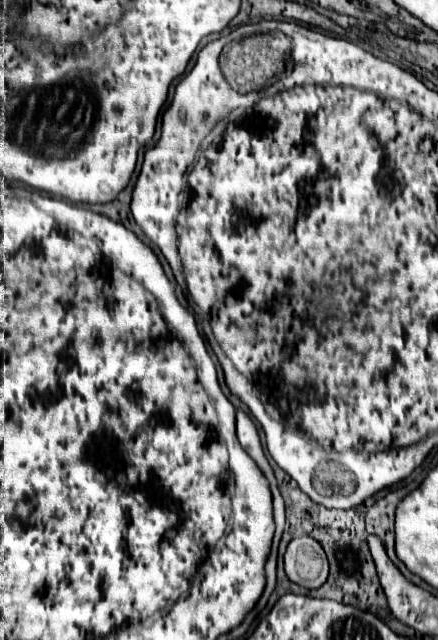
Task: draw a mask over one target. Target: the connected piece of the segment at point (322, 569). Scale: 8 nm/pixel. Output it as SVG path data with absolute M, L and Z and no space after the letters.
M311 536L293 538L285 552L285 574L291 582L313 590L325 584L329 574L327 556Z

